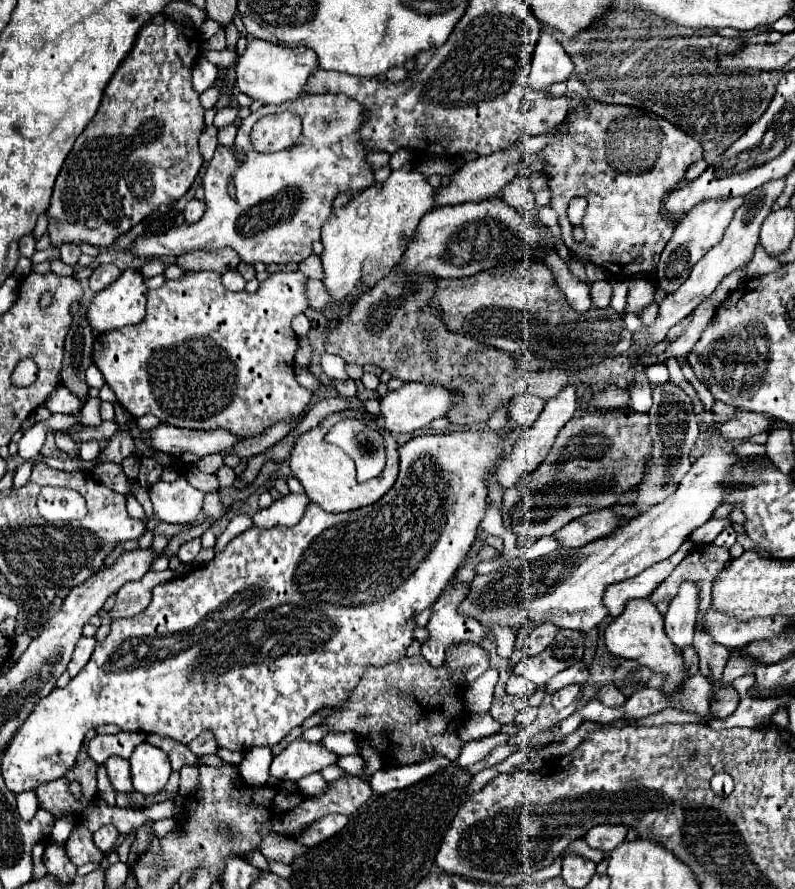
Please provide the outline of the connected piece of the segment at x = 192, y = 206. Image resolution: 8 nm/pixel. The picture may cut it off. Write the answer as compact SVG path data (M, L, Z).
M193 198L191 202L187 202L187 206L185 206L185 224L193 224L193 222L199 222L201 220L201 216L205 214L205 202L201 202L201 200L197 200L197 198Z

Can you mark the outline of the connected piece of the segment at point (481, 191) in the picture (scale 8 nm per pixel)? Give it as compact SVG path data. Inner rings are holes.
M567 122L559 124L555 128L555 132L547 132L547 134L541 134L541 136L529 136L529 138L523 138L519 140L517 144L509 146L507 150L499 152L499 154L489 154L489 156L479 156L471 162L467 162L461 170L457 170L451 178L451 184L447 188L439 188L437 192L437 206L445 206L445 204L461 204L461 202L475 202L475 200L483 200L487 196L495 196L499 194L505 184L513 182L513 178L519 174L519 166L527 160L527 158L533 158L533 156L539 156L541 150L549 144L549 142L555 142L561 134L565 134L565 128L567 128Z

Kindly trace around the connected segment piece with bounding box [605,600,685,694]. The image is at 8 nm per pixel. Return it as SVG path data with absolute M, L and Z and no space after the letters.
M633 600L625 610L607 626L605 630L605 646L613 656L619 658L631 658L637 660L643 666L649 666L655 672L667 674L667 682L661 688L665 694L671 694L683 680L683 658L675 650L675 646L669 642L669 638L663 632L663 616L657 612L655 604L649 600Z

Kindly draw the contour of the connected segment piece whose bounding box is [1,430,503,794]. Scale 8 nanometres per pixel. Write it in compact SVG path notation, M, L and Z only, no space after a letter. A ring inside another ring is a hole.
M477 430L477 432L455 432L455 434L443 434L443 436L417 436L403 446L399 446L399 476L393 484L393 488L375 504L363 506L359 510L341 512L341 514L329 514L315 502L309 502L305 508L303 518L295 526L275 526L275 528L249 528L243 534L235 536L227 548L217 554L209 564L199 566L185 576L177 576L171 582L159 584L153 588L151 604L131 616L131 618L117 618L111 622L111 630L103 642L97 644L93 658L87 662L87 666L65 686L55 688L49 696L45 696L29 714L29 718L23 722L23 726L17 730L9 746L3 750L1 756L1 772L5 778L5 784L11 792L19 794L25 790L35 790L39 784L57 780L65 776L77 760L79 748L83 746L85 734L93 728L99 728L103 724L117 724L125 732L143 732L143 734L157 734L157 736L169 736L181 744L189 744L193 738L197 738L203 732L211 732L217 740L219 748L227 750L245 750L253 746L273 746L283 736L287 736L293 728L301 726L305 718L311 714L323 710L325 706L337 706L347 698L347 694L357 686L361 672L367 664L383 666L389 662L397 662L405 656L405 650L409 648L413 640L413 618L429 608L445 590L445 584L451 582L455 572L459 570L463 558L467 556L475 536L477 528L485 516L487 508L487 488L485 488L485 476L489 474L491 466L497 462L503 448L503 436L489 430ZM235 640L235 654L237 660L231 664L223 658L223 652L215 650L215 644L209 646L209 642L225 642Z

